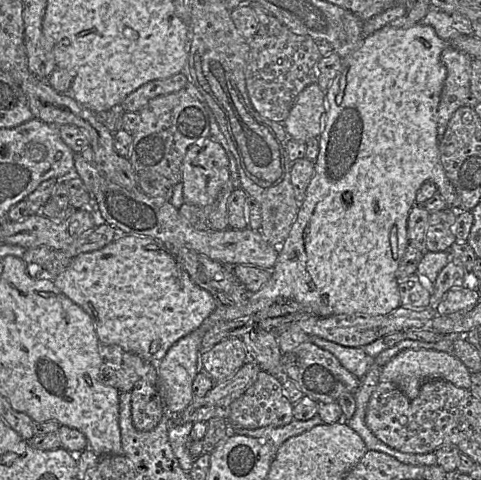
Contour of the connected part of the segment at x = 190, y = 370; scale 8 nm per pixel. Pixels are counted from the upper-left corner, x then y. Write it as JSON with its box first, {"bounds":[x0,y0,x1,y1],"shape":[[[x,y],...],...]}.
{"bounds":[156,16,459,414],"shape":[[[403,16],[383,28],[375,31],[364,38],[361,45],[352,53],[342,59],[341,69],[332,81],[326,96],[325,122],[319,136],[319,153],[314,162],[314,174],[307,186],[305,197],[299,206],[296,219],[292,228],[284,241],[284,247],[271,269],[271,277],[266,284],[256,292],[249,292],[249,297],[242,299],[236,305],[217,304],[209,316],[191,333],[179,339],[167,351],[165,356],[156,364],[159,377],[159,391],[163,399],[166,410],[176,414],[184,410],[193,400],[192,383],[200,370],[201,342],[204,335],[215,324],[224,321],[232,321],[246,315],[254,314],[270,307],[277,301],[295,301],[306,308],[311,309],[312,314],[319,317],[334,315],[353,315],[363,313],[367,315],[386,315],[401,306],[401,299],[398,290],[398,280],[396,270],[409,244],[407,234],[407,221],[412,207],[415,205],[416,194],[426,181],[433,181],[438,192],[444,198],[447,208],[459,211],[459,196],[449,181],[440,161],[439,142],[437,137],[438,107],[441,92],[447,76],[447,70],[441,61],[441,53],[447,47],[444,40],[440,39],[433,27],[420,23],[412,27],[404,28],[406,17]]]}

